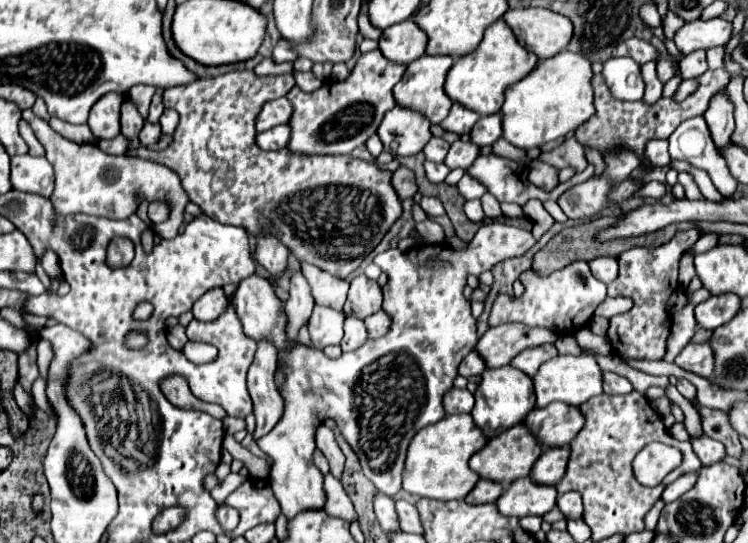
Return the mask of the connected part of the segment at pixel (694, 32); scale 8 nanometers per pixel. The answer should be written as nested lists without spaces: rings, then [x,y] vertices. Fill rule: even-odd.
[[[712,18],[712,20],[694,20],[686,22],[676,32],[676,46],[682,54],[690,54],[698,48],[714,48],[724,46],[732,38],[732,22],[724,18]]]

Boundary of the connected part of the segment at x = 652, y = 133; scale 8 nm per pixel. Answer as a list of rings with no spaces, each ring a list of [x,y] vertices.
[[[714,68],[708,72],[700,74],[695,80],[698,81],[698,88],[694,94],[690,94],[686,100],[682,102],[674,102],[674,100],[658,100],[656,104],[648,106],[644,102],[622,102],[610,96],[608,86],[604,84],[604,78],[600,74],[592,76],[592,88],[594,88],[594,108],[596,112],[592,114],[592,118],[588,118],[584,124],[578,126],[576,130],[576,138],[582,146],[594,146],[600,152],[604,152],[606,148],[612,146],[624,146],[630,150],[636,150],[644,162],[644,144],[650,138],[668,138],[680,122],[684,122],[686,118],[704,114],[704,110],[708,108],[708,98],[716,92],[716,88],[726,86],[728,84],[728,72],[722,68]]]

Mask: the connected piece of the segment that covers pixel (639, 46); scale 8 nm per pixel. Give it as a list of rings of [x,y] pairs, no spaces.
[[[630,38],[630,40],[620,42],[620,46],[616,46],[616,50],[614,50],[612,56],[628,56],[634,62],[644,64],[644,62],[656,60],[658,58],[658,52],[654,50],[652,44],[648,44],[648,42],[640,40],[640,38]]]

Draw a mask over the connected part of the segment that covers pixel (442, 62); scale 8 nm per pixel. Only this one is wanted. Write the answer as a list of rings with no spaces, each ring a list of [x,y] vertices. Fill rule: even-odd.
[[[424,54],[416,62],[410,62],[410,66],[404,72],[404,78],[394,86],[396,104],[402,106],[402,108],[408,108],[408,110],[414,110],[414,112],[424,114],[432,124],[440,124],[448,116],[448,110],[452,106],[452,100],[444,92],[446,72],[450,70],[452,64],[454,64],[452,58],[428,56],[428,54]]]

